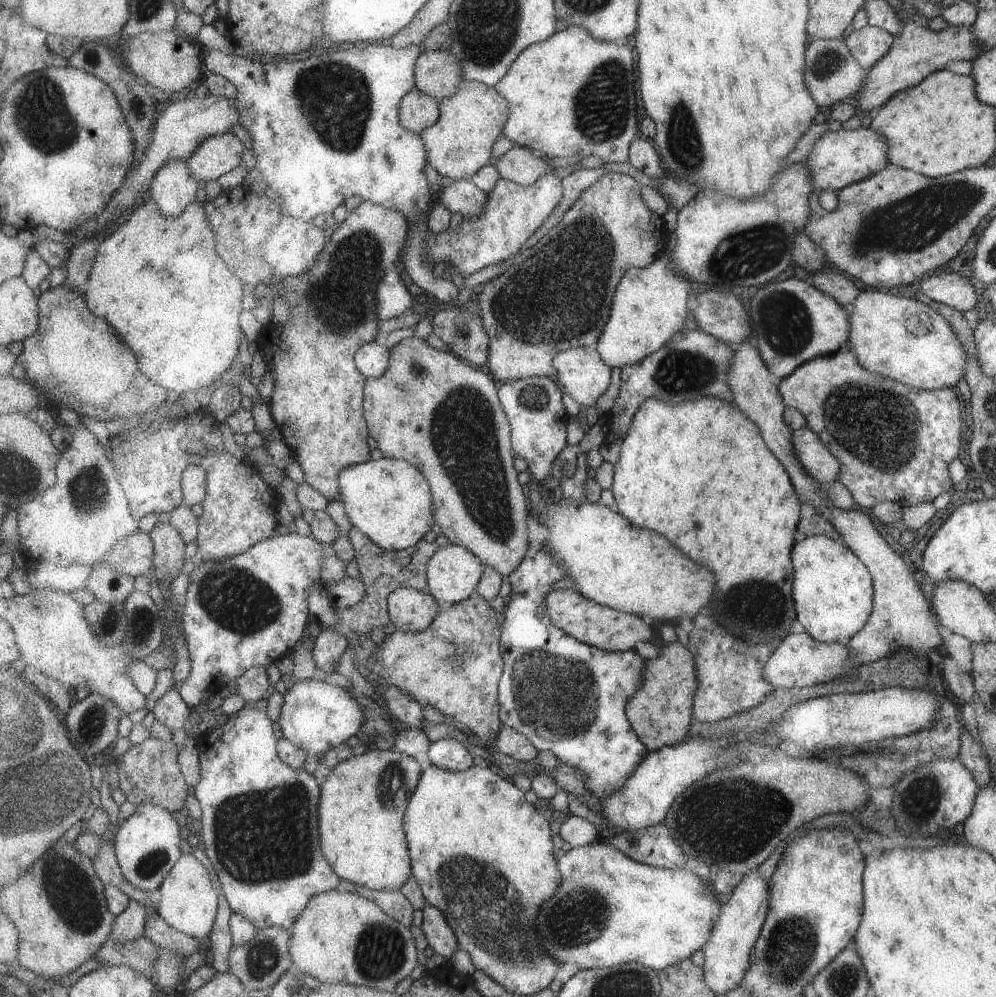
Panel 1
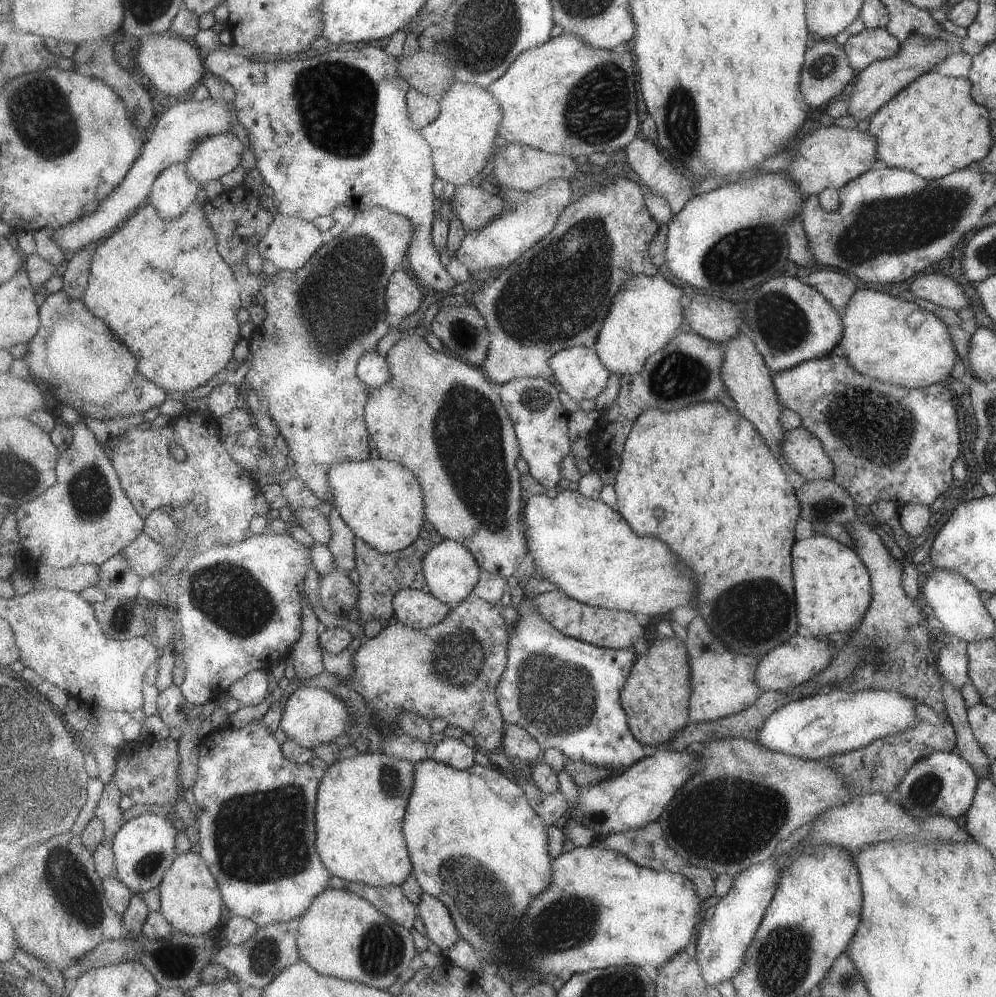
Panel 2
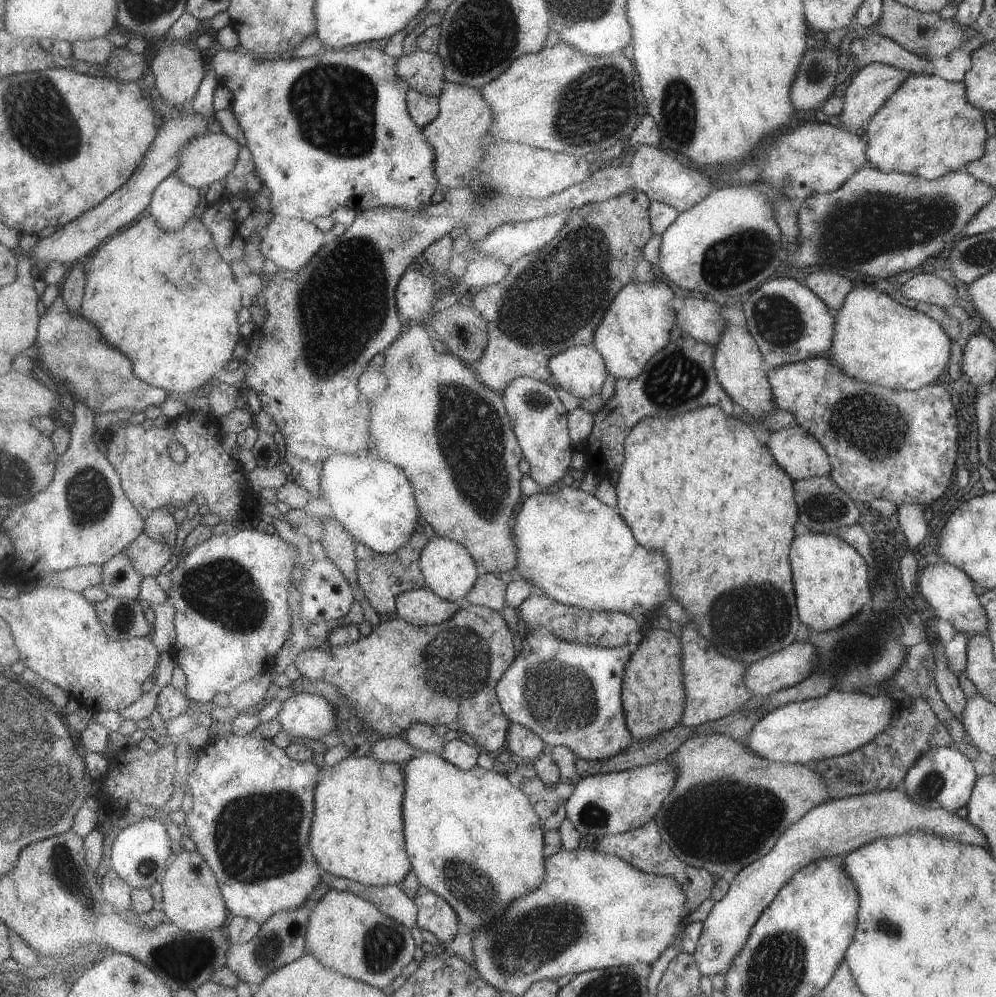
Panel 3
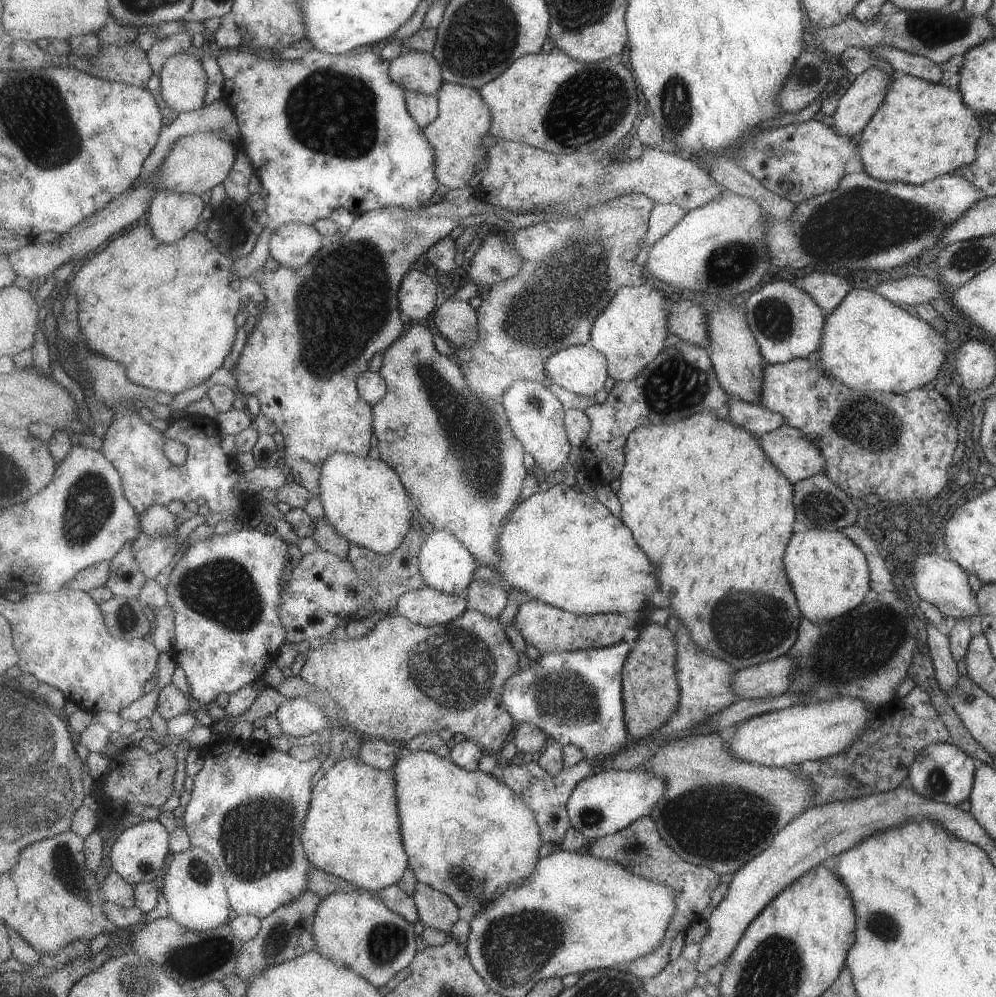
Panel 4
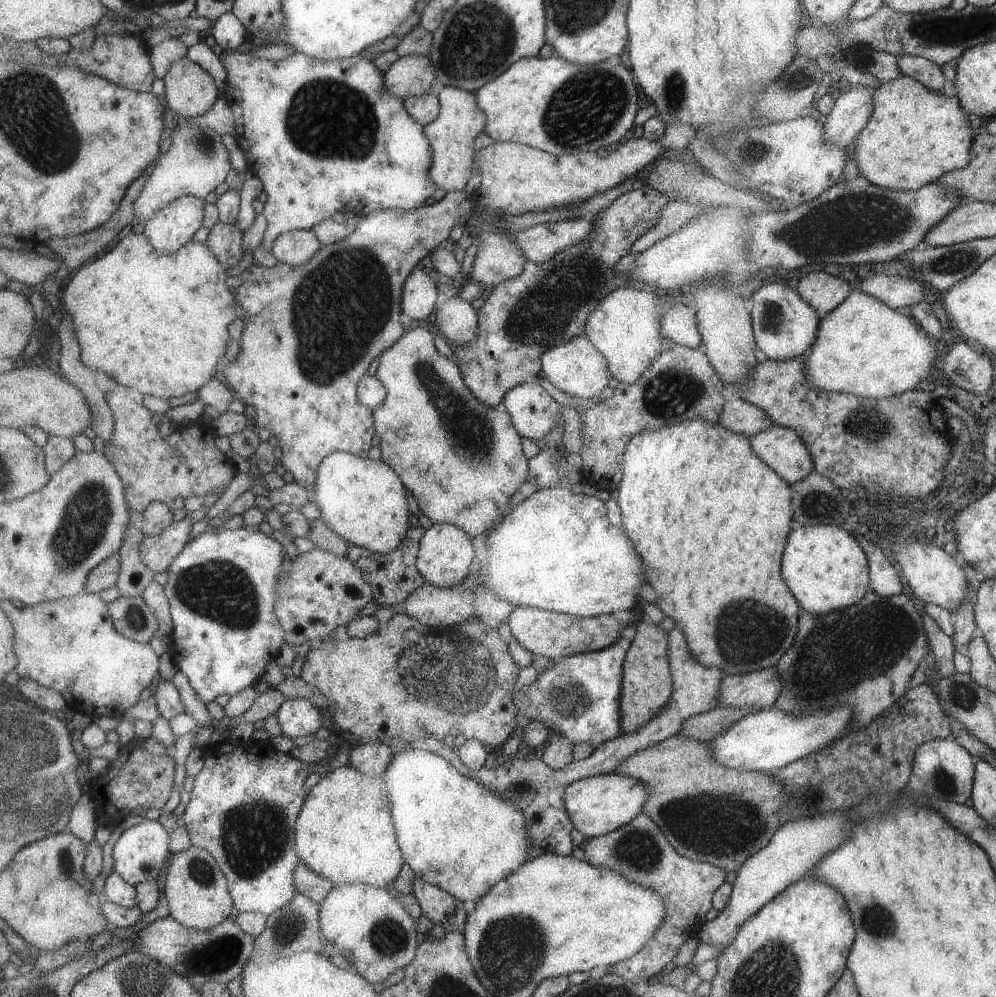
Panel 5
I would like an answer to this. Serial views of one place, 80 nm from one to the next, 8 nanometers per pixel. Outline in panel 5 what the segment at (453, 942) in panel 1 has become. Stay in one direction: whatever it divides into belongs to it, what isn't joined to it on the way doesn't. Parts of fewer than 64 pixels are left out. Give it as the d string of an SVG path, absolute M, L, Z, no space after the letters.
M417 877L414 882L413 894L422 906L423 916L427 916L433 924L441 924L444 928L449 926L447 920L457 912L456 898L453 895L421 877Z

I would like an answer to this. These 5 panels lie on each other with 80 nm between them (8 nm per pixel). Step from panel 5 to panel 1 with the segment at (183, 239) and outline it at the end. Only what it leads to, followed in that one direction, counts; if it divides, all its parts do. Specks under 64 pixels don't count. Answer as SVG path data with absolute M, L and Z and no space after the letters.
M171 160L156 174L150 194L167 217L179 217L197 200L202 187L188 160Z

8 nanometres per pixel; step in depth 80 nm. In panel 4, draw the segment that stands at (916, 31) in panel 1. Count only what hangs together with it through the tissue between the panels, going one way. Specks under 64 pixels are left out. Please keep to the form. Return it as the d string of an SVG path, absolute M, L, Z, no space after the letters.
M869 66L857 75L838 98L836 111L832 114L832 129L838 135L849 138L863 130L883 102L888 86L898 75L889 75L875 66Z

